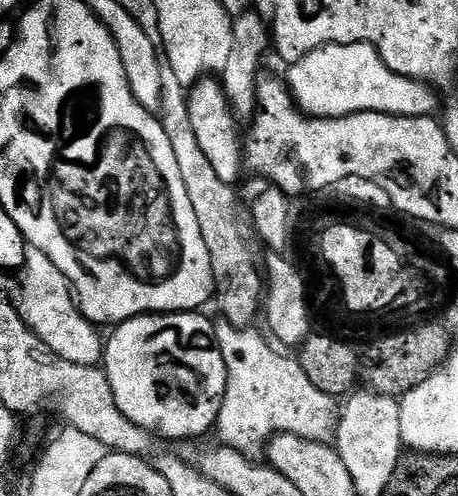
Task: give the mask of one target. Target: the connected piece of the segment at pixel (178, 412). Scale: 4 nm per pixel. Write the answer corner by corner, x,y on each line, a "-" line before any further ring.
203,312
141,314
138,318
131,318
127,322
118,323
112,330
115,331
112,332
111,339
108,337
105,342
101,366
107,371
107,379
113,388
113,396
117,400
117,408
121,408
121,412
125,416
129,416
129,420
133,420
133,424
137,424
137,428
141,428
155,440
164,438
167,442
183,442
186,438
201,437
210,426
212,429
218,423
219,413
223,407
225,388
227,387
227,369
225,368
225,356
221,356
221,348
215,339
215,322
212,319
207,319

